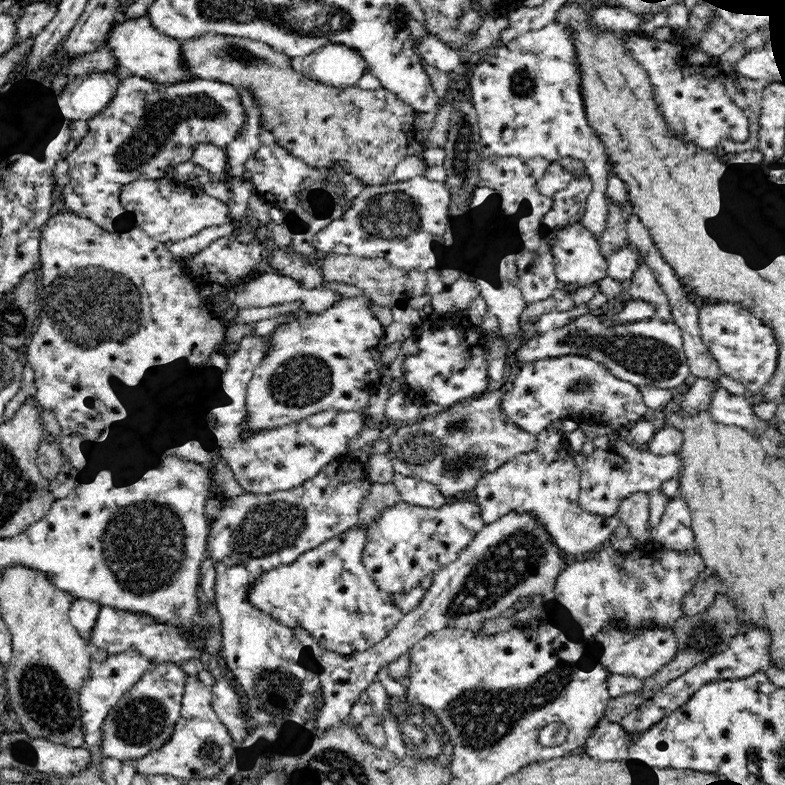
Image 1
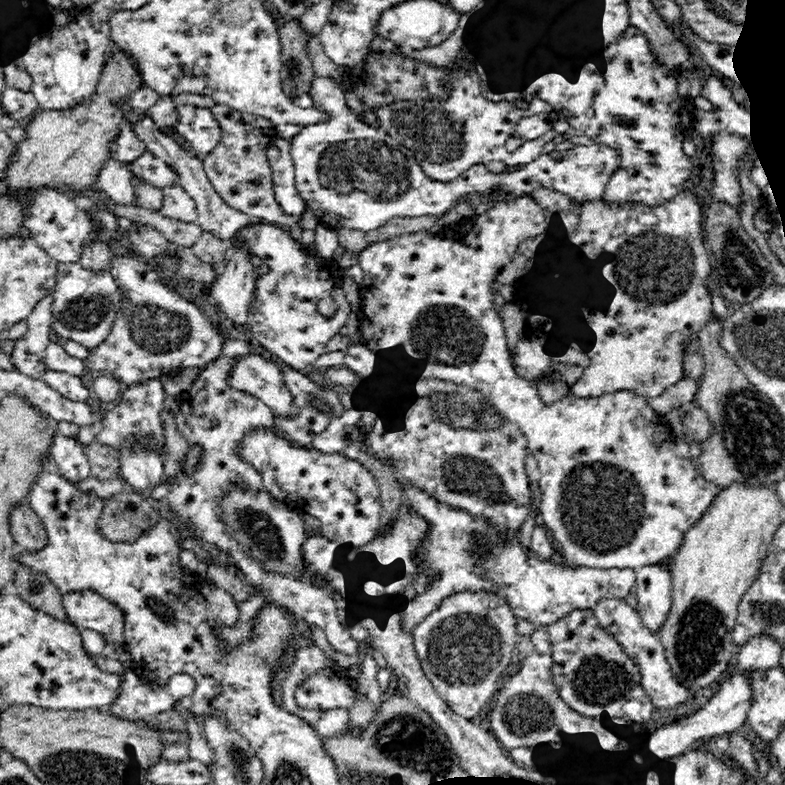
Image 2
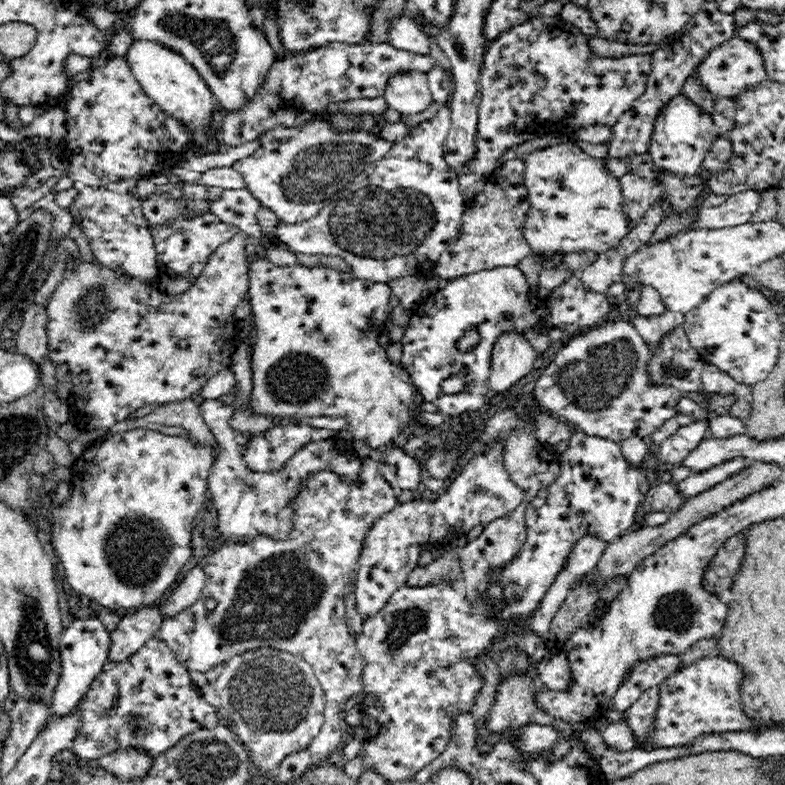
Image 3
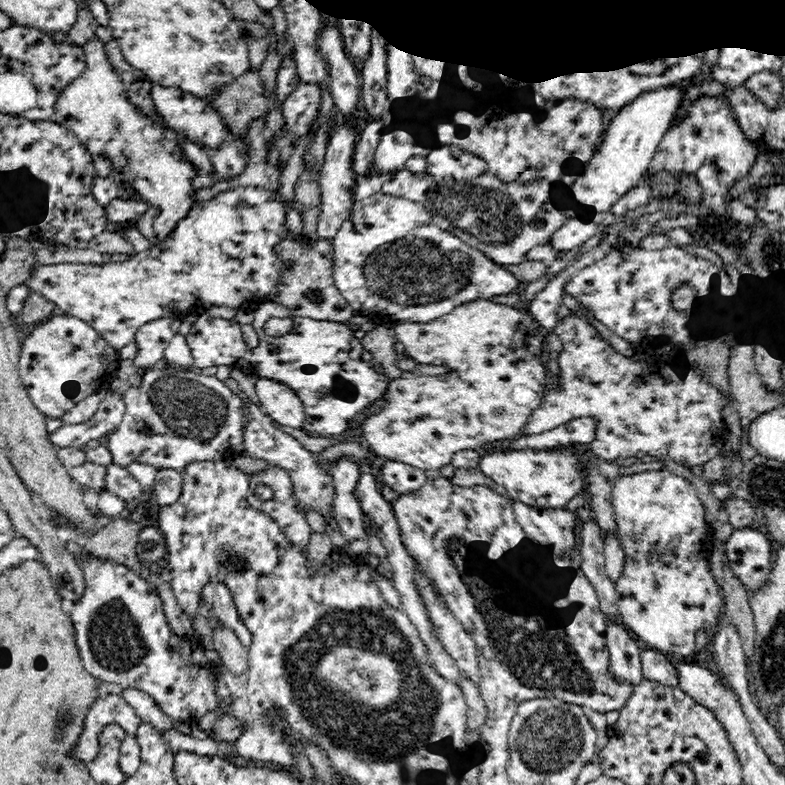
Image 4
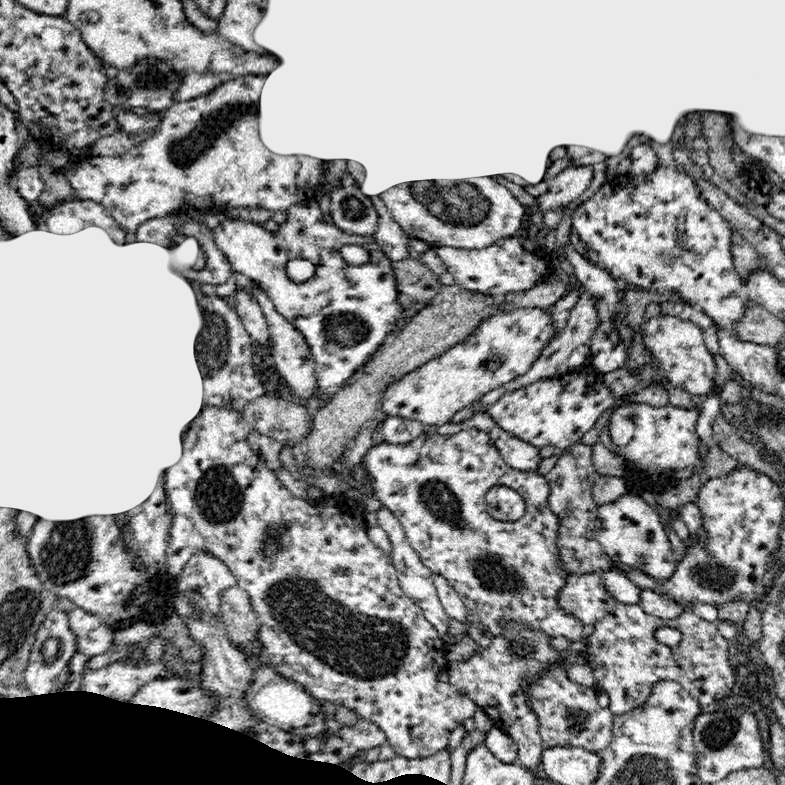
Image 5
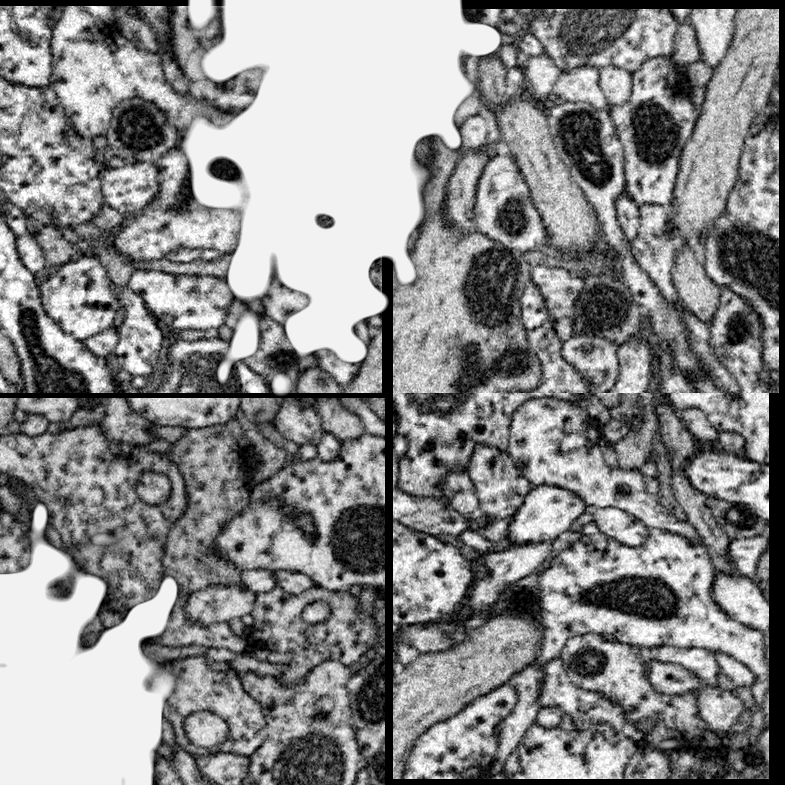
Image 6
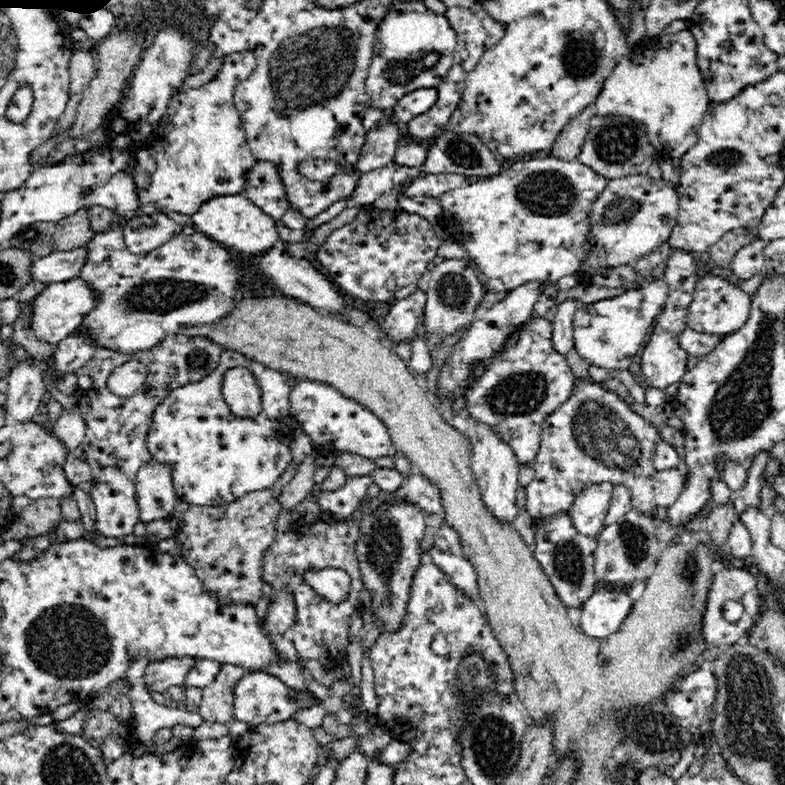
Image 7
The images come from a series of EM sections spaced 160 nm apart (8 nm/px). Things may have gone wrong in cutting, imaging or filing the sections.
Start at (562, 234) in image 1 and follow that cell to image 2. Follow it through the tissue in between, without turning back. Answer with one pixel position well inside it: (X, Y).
(177, 205)

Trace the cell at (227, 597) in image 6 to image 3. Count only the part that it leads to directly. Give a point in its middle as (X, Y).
(187, 591)

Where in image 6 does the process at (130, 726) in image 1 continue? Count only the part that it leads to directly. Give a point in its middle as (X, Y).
(279, 630)

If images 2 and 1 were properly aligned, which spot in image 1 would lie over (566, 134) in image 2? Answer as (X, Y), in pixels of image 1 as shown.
(184, 176)

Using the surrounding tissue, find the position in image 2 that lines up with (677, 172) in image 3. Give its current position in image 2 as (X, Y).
(73, 118)

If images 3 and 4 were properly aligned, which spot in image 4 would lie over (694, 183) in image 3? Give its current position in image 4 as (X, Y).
(107, 225)

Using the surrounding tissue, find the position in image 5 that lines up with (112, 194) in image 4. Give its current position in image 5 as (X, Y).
(115, 85)

